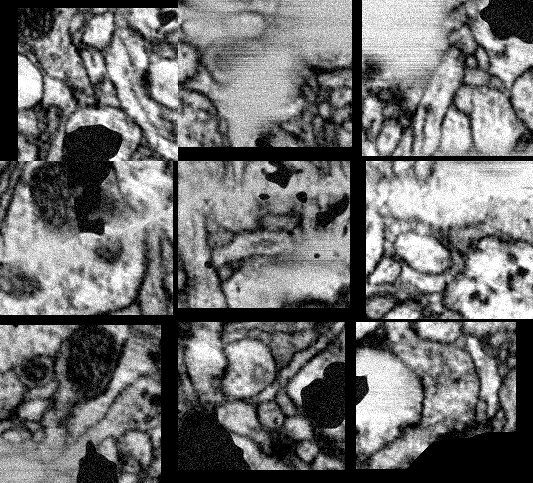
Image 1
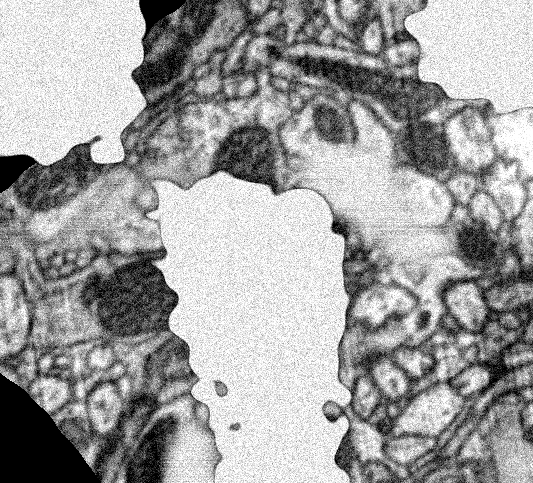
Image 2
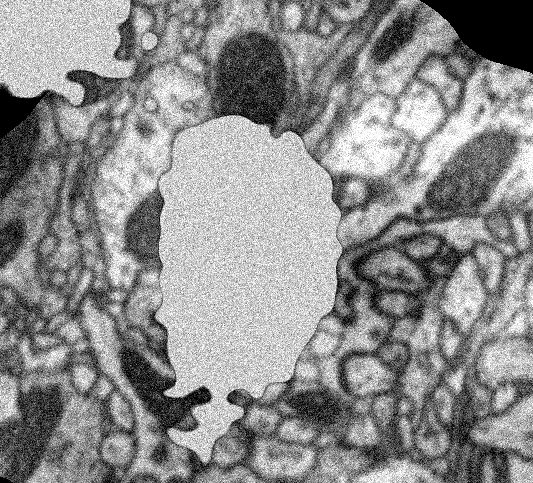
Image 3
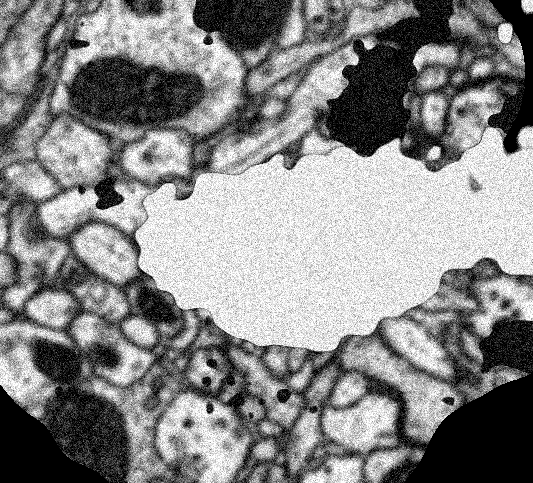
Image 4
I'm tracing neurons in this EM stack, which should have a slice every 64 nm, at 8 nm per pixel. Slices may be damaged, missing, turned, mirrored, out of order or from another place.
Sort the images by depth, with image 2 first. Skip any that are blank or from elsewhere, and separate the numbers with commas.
2, 3, 4, 1

